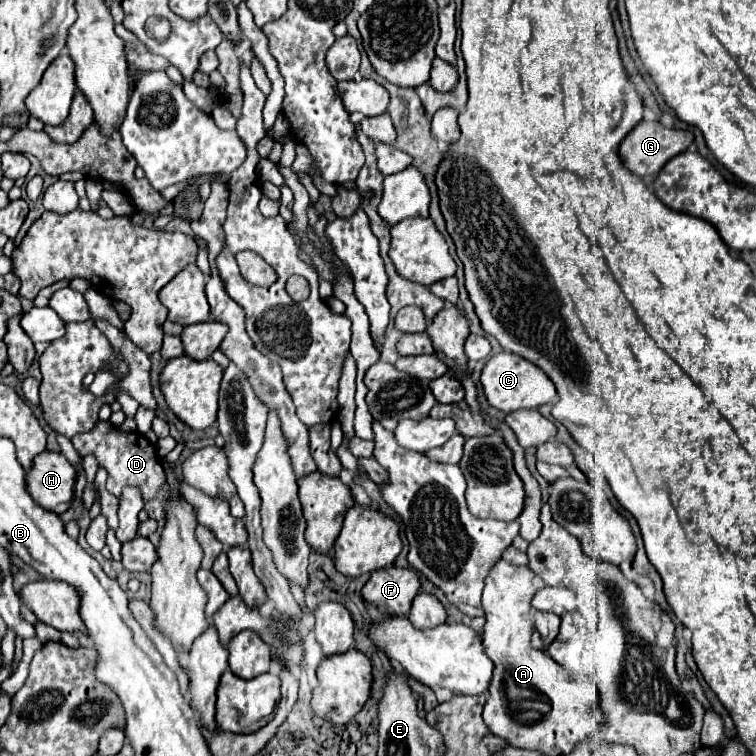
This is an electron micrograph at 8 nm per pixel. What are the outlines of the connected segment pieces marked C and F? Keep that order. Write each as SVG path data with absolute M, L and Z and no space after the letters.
M501 352L501 354L495 354L489 358L489 362L485 364L485 368L481 372L481 384L483 384L489 406L493 406L505 414L521 410L521 408L539 408L547 402L553 402L557 396L553 382L545 376L545 372L541 368L537 368L529 360L525 360L517 354L511 354L511 352Z
M411 568L375 570L361 590L363 600L387 616L405 616L419 592L419 576Z

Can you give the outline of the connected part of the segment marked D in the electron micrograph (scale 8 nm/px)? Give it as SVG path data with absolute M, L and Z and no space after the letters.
M97 420L89 432L73 436L71 442L73 442L75 450L79 452L79 456L89 456L89 454L95 456L99 468L107 470L107 476L109 476L107 490L117 498L121 498L123 488L133 486L141 492L141 498L145 502L149 502L157 496L161 486L167 482L167 476L163 472L163 466L161 466L155 446L145 436L141 436L137 432L123 432L123 430L117 430L111 422Z

